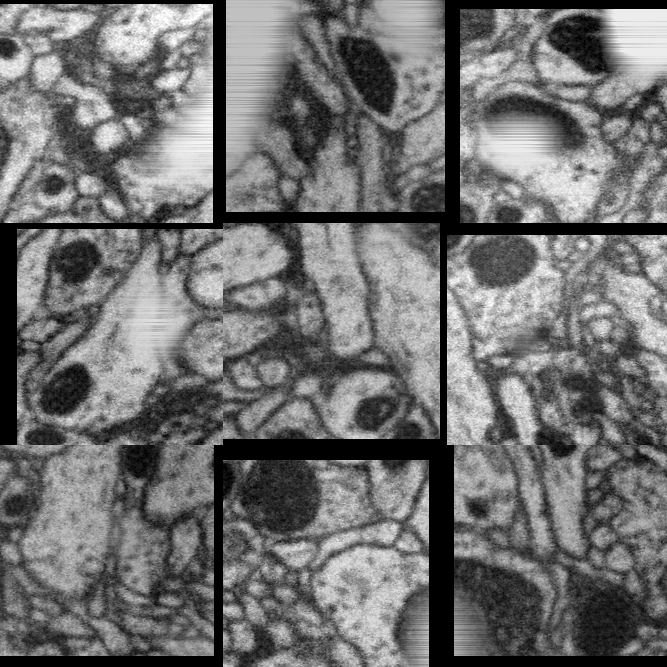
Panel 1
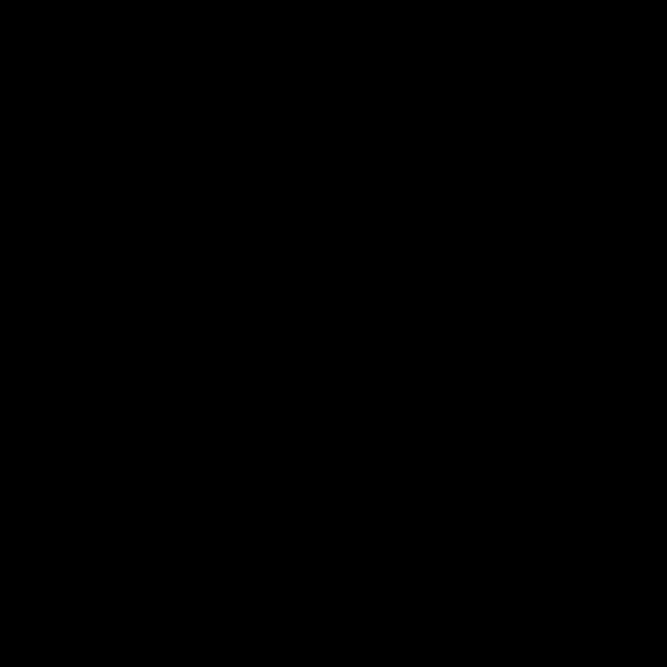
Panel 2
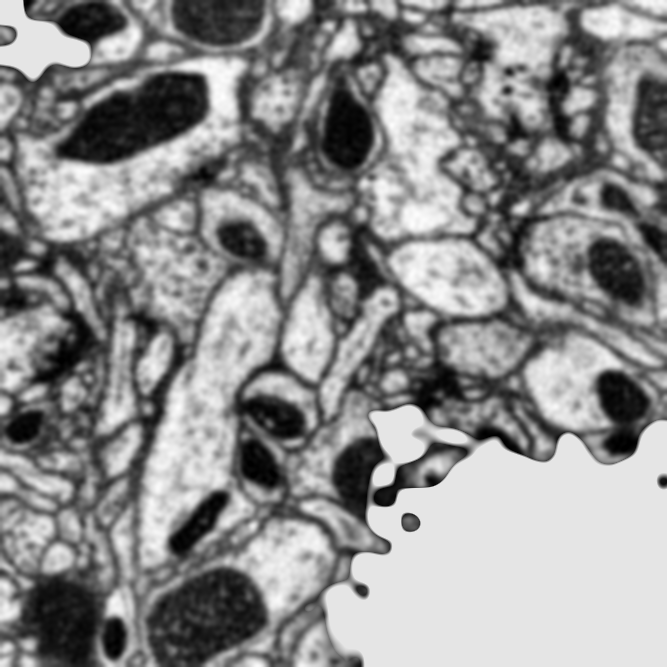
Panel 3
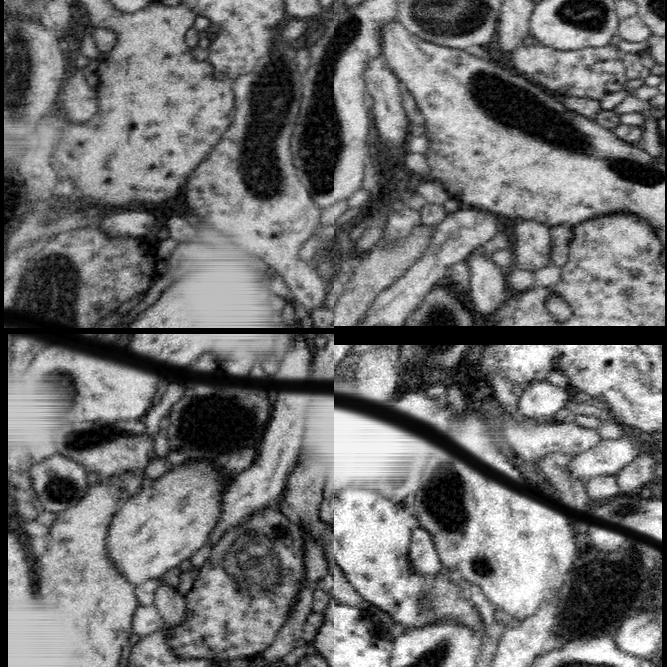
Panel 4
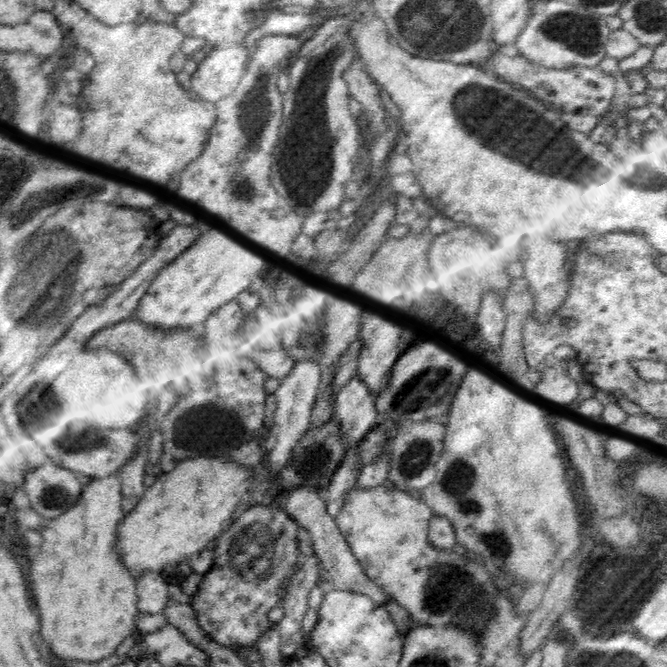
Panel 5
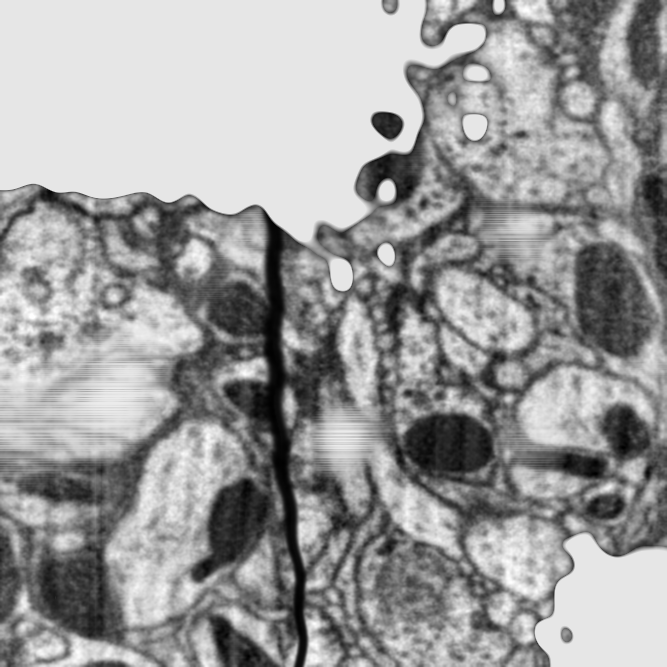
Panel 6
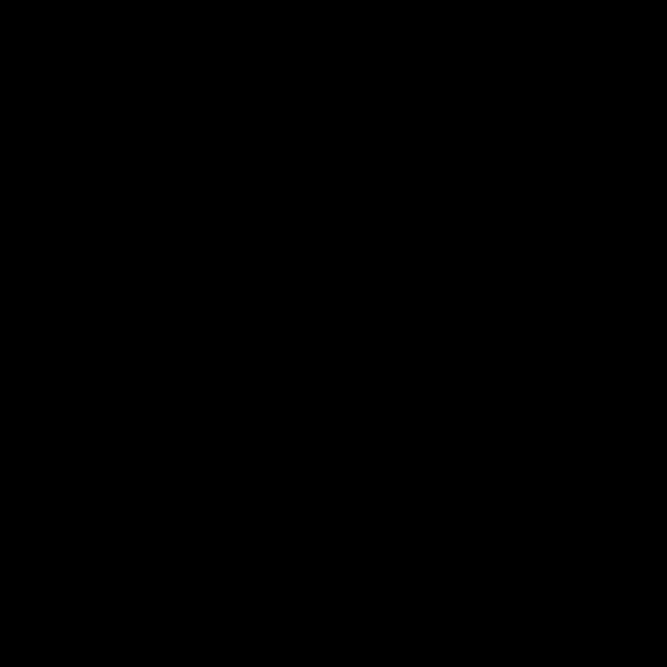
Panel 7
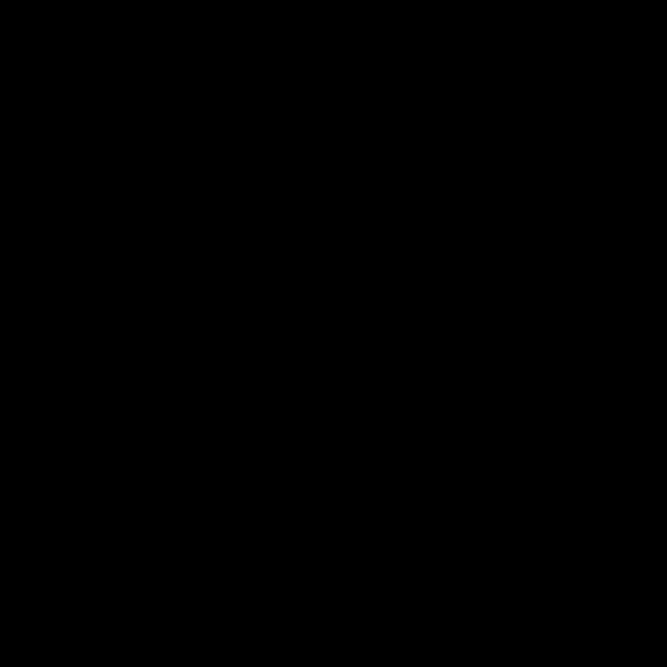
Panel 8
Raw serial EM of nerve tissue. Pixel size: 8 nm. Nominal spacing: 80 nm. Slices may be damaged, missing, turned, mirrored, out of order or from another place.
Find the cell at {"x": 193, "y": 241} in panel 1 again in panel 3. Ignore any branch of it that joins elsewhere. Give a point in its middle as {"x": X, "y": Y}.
{"x": 409, "y": 196}

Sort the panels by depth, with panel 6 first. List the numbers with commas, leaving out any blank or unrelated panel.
6, 4, 5, 3, 1

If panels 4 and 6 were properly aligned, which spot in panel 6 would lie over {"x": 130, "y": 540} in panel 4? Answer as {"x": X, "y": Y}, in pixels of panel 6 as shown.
{"x": 540, "y": 554}

